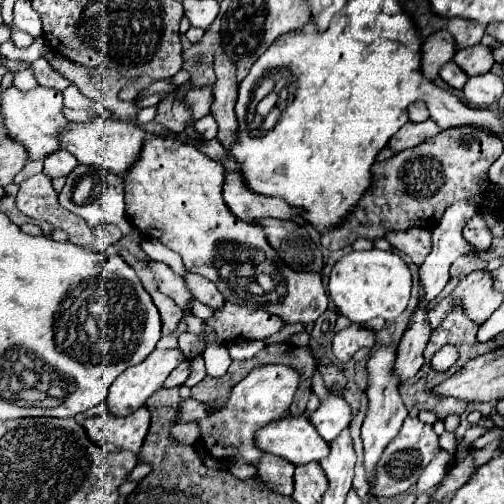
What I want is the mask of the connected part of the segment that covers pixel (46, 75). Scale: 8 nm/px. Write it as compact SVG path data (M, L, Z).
M39 58L39 60L35 60L33 64L31 64L31 68L35 70L35 78L37 78L37 82L41 84L41 86L53 86L55 90L65 90L67 86L71 86L71 82L67 80L67 78L63 78L61 74L57 74L51 66L49 66L49 62L47 60L43 60L43 58Z

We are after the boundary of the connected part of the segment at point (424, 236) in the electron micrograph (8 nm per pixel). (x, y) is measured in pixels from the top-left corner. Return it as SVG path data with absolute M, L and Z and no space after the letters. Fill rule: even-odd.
M409 228L405 232L389 232L387 240L403 254L407 254L417 266L423 264L425 256L431 252L431 230Z

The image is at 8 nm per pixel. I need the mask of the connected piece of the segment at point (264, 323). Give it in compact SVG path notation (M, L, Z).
M229 302L221 310L215 310L215 316L207 320L207 324L213 326L221 344L231 344L237 338L265 340L285 326L285 322L275 314L269 314L261 308L245 308Z

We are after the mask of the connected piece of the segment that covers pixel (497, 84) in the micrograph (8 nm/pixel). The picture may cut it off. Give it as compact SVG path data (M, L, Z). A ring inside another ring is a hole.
M487 72L483 76L473 76L463 86L463 94L465 94L467 102L471 102L477 108L491 106L501 98L503 82L499 76L495 76L491 72Z

